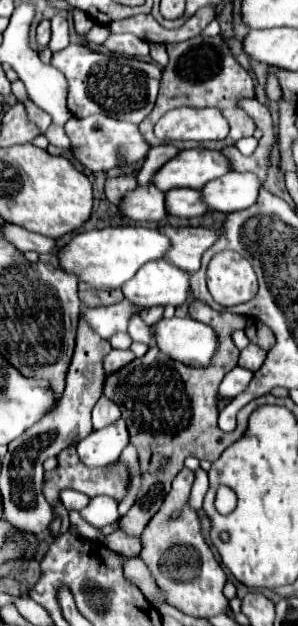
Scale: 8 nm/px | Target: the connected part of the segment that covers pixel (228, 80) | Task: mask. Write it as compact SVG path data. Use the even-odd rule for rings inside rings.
M196 36L196 38L186 40L186 42L168 44L168 56L170 56L170 62L162 72L162 84L160 84L160 94L158 94L156 106L138 126L142 136L144 136L144 140L150 146L158 146L160 144L158 138L152 134L152 128L158 122L158 118L164 116L166 112L170 112L172 108L180 108L180 106L218 108L222 112L222 116L230 124L230 134L226 136L226 140L212 142L212 148L216 148L216 150L232 146L240 138L254 134L256 126L254 126L252 118L244 110L240 110L236 106L236 102L240 98L254 98L254 80L236 62L236 58L232 56L232 52L230 52L230 48L228 48L228 44L224 42L222 36L214 36L214 38Z

